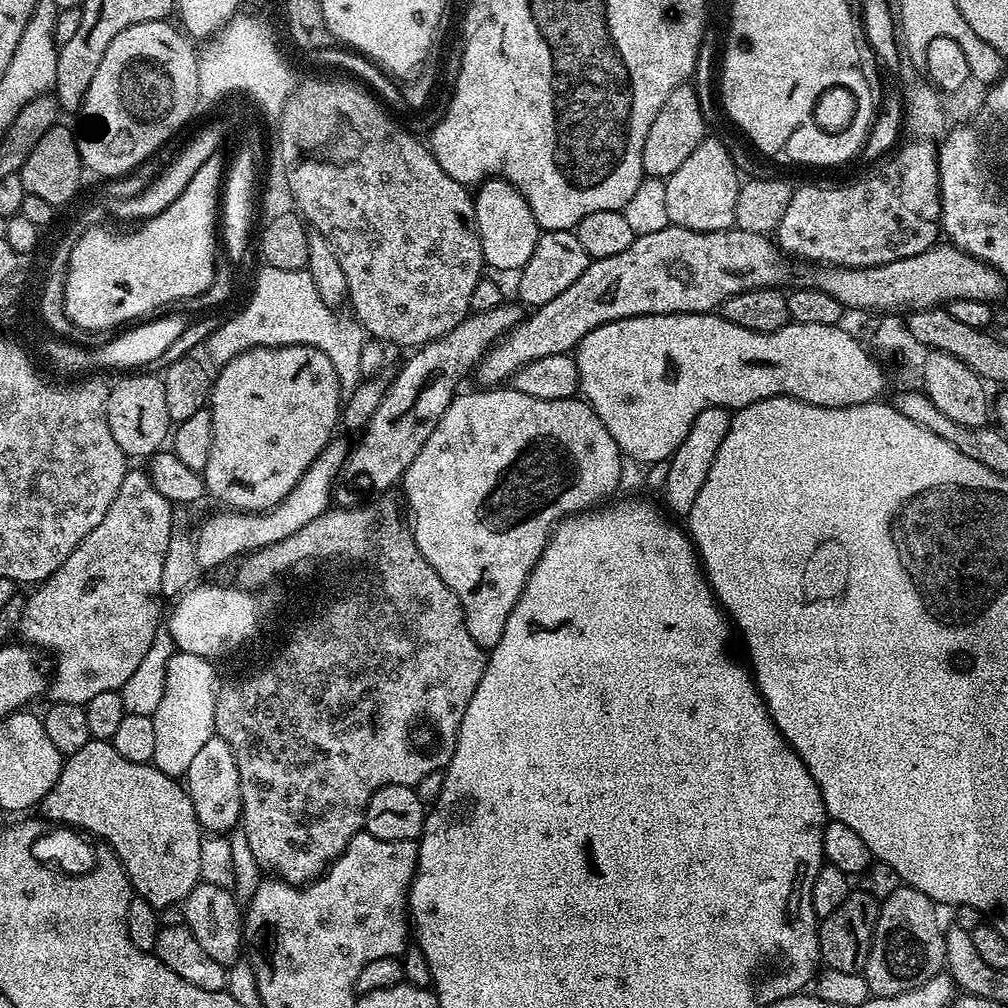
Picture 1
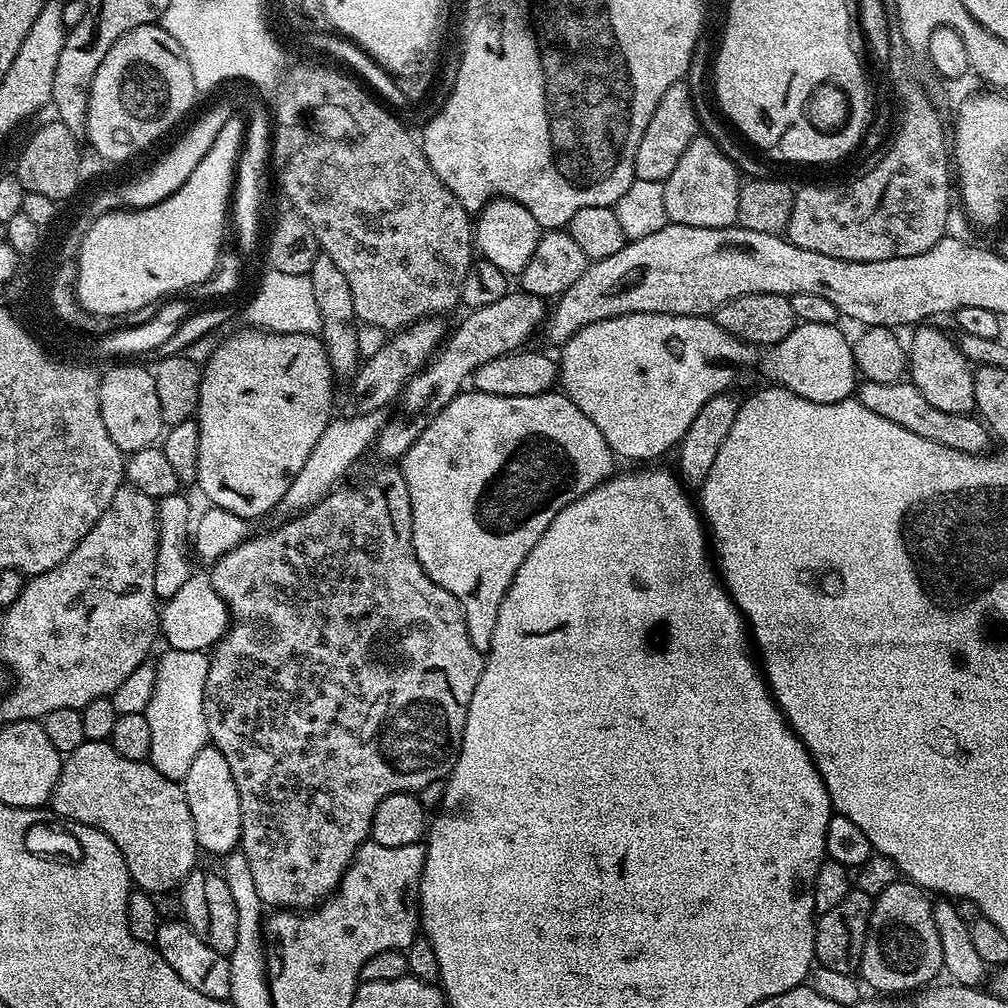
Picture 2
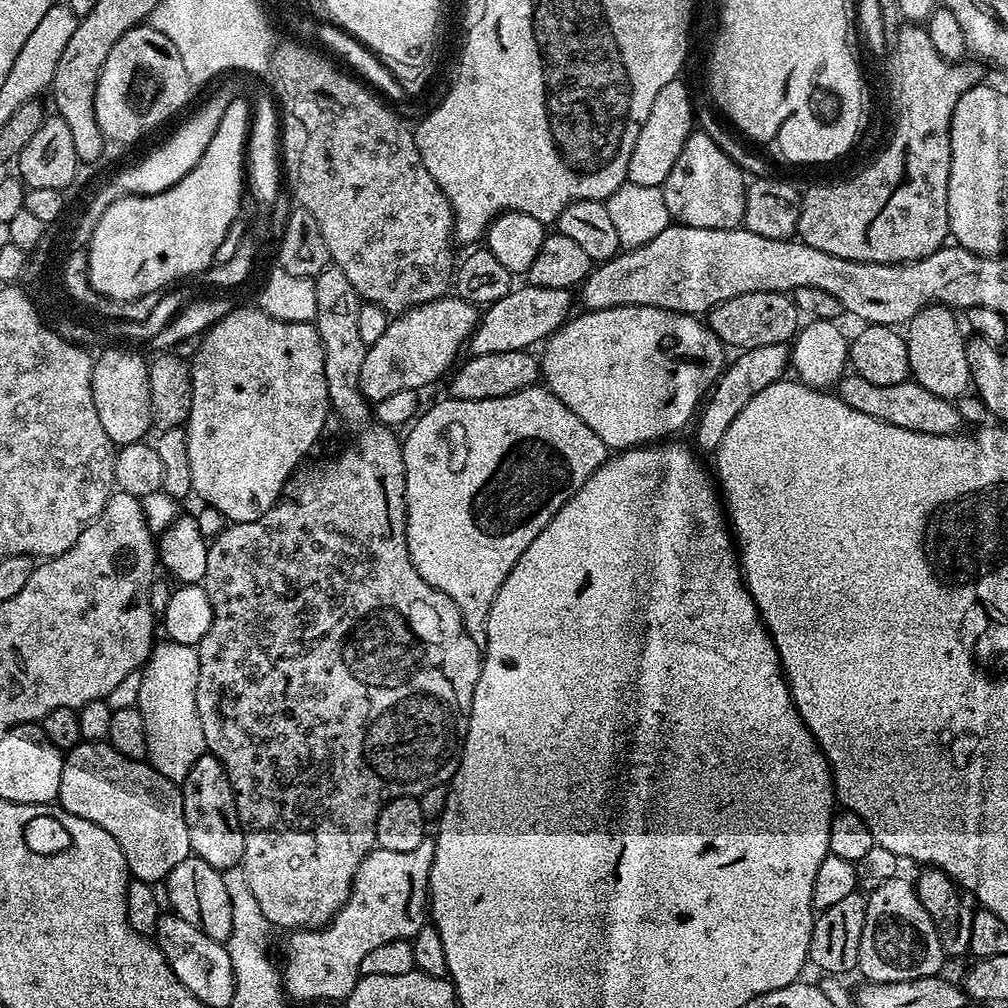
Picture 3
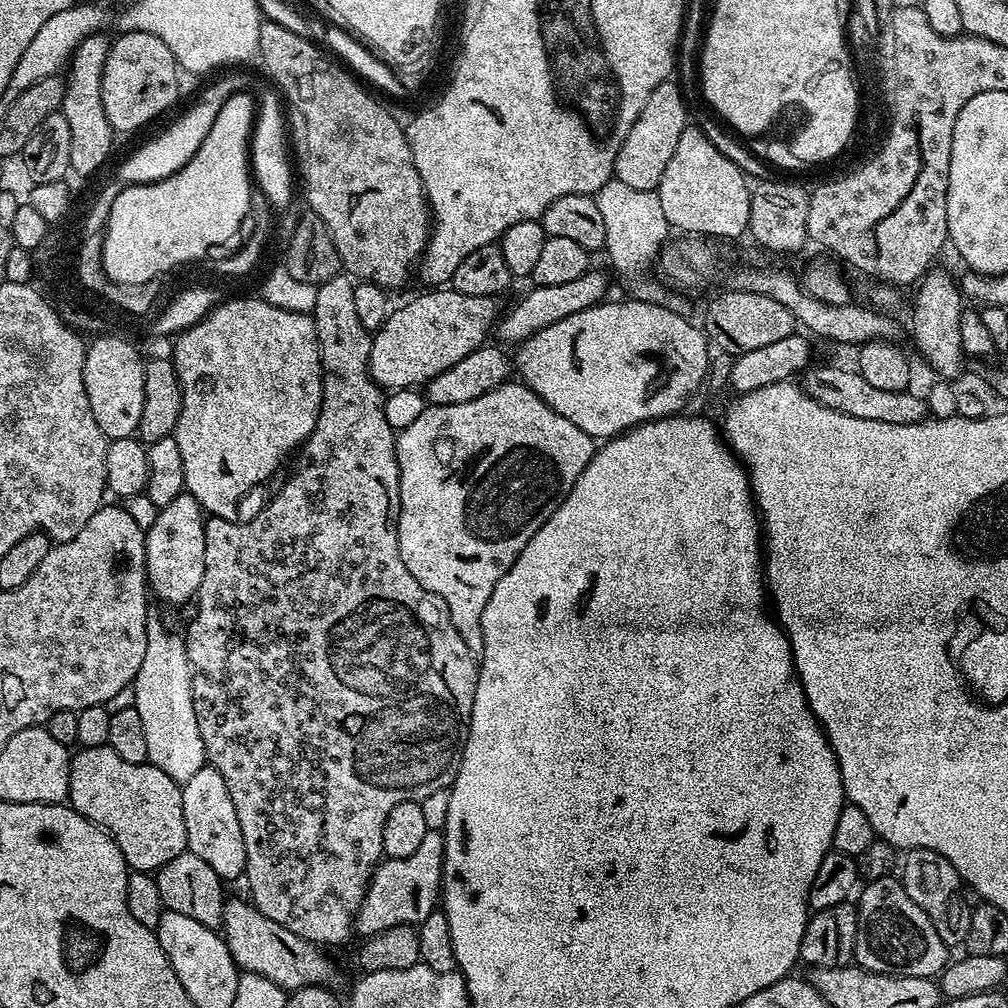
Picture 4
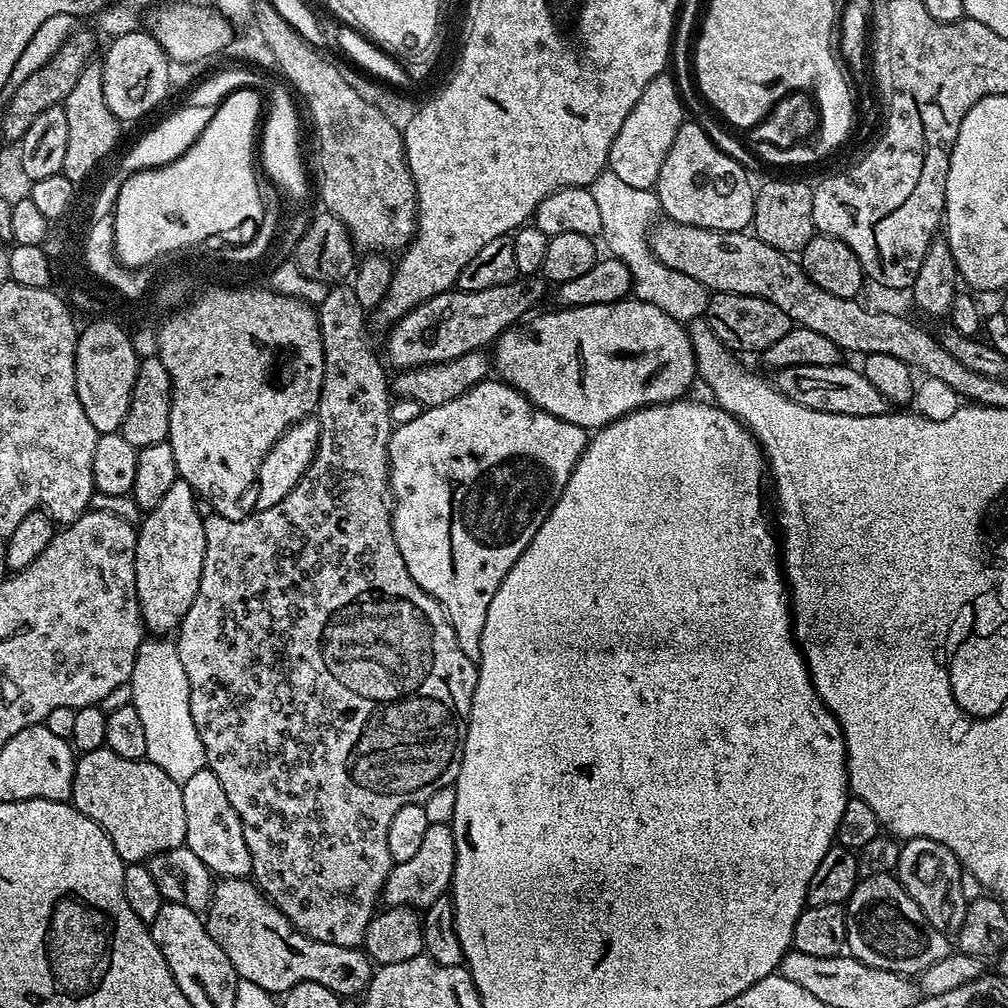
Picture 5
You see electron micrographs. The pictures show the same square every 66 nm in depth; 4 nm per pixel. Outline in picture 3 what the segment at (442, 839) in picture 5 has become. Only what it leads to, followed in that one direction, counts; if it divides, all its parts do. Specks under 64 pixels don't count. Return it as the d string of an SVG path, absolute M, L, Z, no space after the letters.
M426 838L415 850L395 852L373 848L364 857L362 866L352 883L350 898L338 910L332 923L326 928L311 930L296 930L288 940L288 965L282 968L282 987L289 1001L296 1000L340 1000L347 1001L348 995L354 990L357 980L360 979L362 958L370 954L378 946L386 946L395 940L411 940L418 934L418 930L426 927L430 916L430 897L428 883L430 870L434 862L435 839Z

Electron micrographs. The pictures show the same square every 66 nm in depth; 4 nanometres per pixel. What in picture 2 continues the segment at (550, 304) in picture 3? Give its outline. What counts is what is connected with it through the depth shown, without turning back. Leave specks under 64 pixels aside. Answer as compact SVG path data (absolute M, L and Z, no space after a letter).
M510 290L505 296L498 298L498 302L471 309L467 315L453 332L451 329L436 355L408 379L408 385L400 393L400 409L394 412L388 425L377 434L374 441L374 452L376 450L384 462L396 462L406 455L410 446L414 446L418 434L422 434L430 421L454 397L460 395L478 366L486 366L486 362L494 358L521 351L527 345L524 343L535 332L537 335L538 329L545 323L546 300L543 296L535 296L523 290Z

